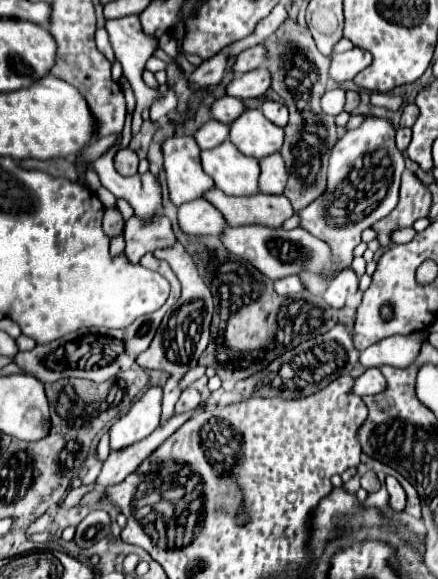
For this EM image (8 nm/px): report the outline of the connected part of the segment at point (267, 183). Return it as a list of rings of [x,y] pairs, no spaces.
[[[280,153],[266,155],[260,159],[260,177],[258,177],[258,187],[264,193],[280,195],[286,187],[288,173],[284,171],[284,159]]]

